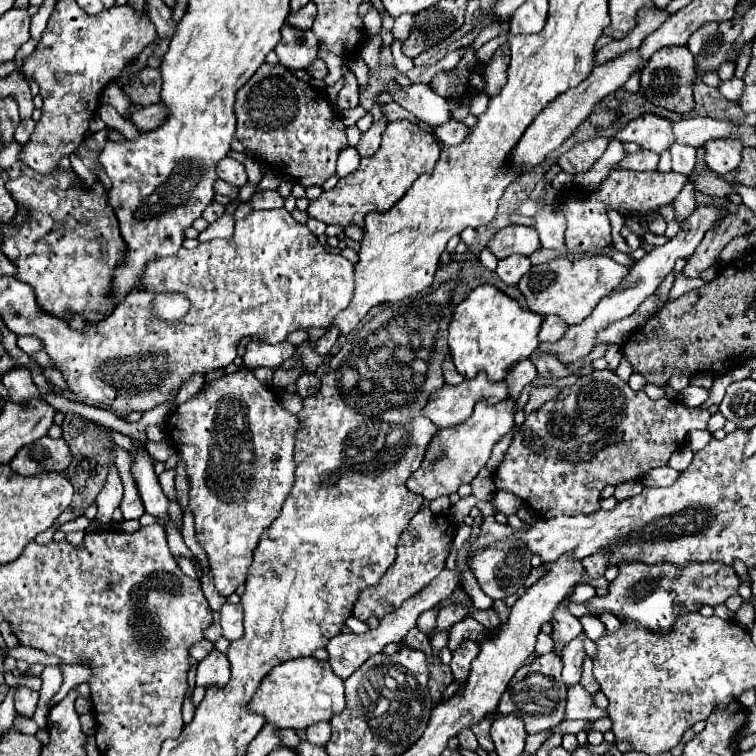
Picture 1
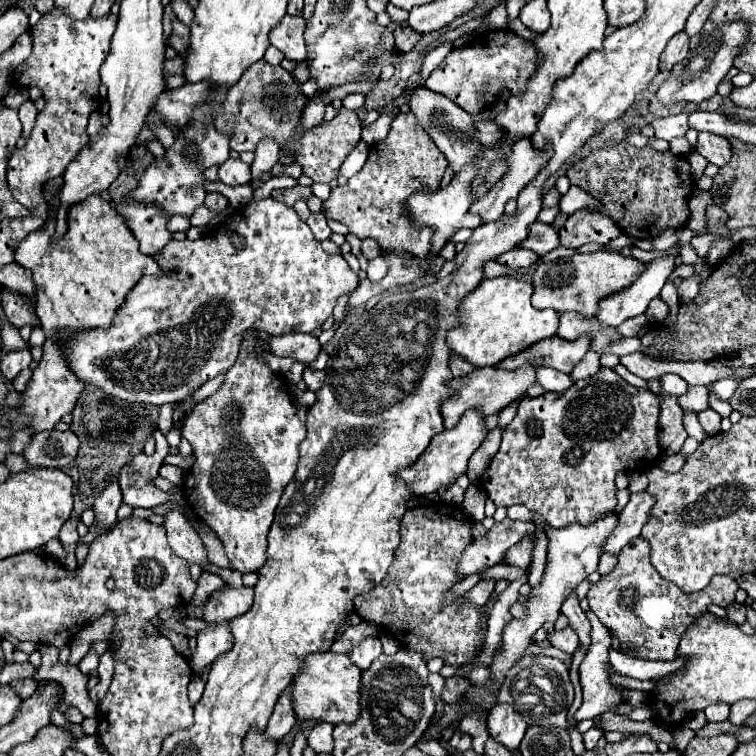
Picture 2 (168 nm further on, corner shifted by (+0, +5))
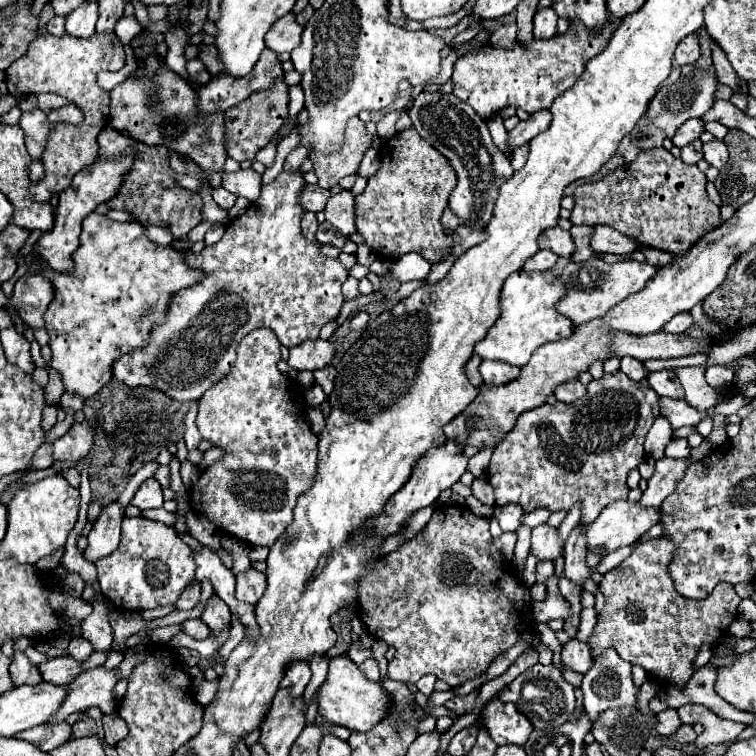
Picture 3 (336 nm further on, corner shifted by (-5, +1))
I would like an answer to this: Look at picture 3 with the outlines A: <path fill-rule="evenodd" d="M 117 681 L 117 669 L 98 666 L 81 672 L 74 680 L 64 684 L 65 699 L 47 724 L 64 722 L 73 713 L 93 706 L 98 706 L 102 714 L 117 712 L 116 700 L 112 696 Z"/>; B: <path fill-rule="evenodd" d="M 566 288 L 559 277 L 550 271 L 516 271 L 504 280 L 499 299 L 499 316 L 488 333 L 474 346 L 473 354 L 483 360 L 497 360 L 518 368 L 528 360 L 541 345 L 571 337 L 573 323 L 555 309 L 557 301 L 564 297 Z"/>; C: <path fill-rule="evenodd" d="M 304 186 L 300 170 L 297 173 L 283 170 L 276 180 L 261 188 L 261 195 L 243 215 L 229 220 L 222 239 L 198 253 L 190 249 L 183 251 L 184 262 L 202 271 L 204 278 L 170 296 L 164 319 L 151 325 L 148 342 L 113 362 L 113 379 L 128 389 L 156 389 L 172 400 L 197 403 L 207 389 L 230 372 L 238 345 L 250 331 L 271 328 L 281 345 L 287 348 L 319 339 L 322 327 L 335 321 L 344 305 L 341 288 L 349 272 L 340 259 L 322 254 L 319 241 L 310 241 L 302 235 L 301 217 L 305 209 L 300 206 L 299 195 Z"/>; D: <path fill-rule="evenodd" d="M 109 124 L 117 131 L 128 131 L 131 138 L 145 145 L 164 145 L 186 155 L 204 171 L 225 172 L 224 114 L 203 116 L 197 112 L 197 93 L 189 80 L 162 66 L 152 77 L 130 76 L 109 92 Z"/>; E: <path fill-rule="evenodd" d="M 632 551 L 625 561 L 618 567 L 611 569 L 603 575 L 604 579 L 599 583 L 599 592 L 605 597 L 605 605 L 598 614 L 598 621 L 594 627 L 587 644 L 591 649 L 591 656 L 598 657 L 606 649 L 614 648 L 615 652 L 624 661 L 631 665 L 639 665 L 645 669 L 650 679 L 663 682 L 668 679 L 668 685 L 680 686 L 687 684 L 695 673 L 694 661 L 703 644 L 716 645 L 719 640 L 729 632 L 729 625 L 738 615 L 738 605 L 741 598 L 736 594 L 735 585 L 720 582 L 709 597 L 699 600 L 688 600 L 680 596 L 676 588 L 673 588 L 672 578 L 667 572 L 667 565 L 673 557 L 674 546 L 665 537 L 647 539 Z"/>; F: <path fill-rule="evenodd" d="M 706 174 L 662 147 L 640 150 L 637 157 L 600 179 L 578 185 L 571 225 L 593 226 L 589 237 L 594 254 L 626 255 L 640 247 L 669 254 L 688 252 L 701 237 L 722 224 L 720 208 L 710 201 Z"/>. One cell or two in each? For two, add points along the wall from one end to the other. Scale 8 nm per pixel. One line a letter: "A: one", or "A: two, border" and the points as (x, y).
A: one
B: one
C: one
D: one
E: one
F: two, border (593, 226), (596, 224), (612, 226), (628, 236), (639, 247)

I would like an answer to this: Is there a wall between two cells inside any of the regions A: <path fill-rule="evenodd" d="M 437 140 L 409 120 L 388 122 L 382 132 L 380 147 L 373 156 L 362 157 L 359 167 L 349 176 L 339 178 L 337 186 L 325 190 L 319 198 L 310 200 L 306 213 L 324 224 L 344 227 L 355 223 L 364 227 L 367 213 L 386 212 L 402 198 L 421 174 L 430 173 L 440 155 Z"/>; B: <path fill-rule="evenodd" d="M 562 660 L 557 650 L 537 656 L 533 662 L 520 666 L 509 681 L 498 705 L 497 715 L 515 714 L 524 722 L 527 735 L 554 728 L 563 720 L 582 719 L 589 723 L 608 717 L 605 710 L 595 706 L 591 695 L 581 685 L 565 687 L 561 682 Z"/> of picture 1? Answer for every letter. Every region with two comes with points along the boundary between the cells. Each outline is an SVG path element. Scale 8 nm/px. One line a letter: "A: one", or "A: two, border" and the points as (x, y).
A: one
B: two, border (568, 689), (565, 698), (564, 719)

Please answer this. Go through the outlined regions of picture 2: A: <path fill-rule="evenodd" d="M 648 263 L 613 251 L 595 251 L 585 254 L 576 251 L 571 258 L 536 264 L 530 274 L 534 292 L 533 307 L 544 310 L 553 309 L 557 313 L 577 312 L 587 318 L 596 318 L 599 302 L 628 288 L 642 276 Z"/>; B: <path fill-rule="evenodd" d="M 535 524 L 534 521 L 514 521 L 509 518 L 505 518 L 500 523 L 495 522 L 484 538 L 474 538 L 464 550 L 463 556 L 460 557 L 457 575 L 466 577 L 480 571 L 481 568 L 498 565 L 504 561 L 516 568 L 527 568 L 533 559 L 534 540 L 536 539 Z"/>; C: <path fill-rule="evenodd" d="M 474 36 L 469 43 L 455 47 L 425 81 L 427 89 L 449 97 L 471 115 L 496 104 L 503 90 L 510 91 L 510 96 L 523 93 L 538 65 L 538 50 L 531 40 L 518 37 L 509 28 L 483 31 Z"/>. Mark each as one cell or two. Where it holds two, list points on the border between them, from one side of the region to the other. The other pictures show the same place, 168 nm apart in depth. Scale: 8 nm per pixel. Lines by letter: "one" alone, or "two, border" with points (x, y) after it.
A: one
B: two, border (533, 540), (524, 538), (515, 543), (505, 553), (505, 560)
C: one

